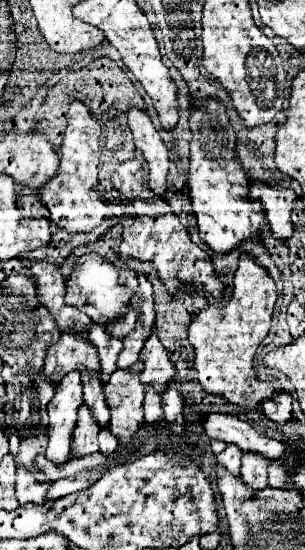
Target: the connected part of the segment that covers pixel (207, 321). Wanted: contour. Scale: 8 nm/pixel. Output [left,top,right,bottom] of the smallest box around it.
[189,255,277,409]

